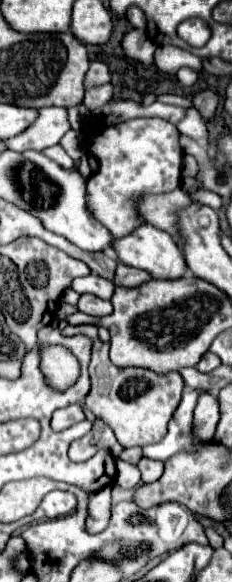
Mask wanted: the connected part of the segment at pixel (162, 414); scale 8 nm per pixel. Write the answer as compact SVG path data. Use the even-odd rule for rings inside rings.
M66 326L61 330L64 336L84 334L92 340L92 360L90 360L90 380L92 390L84 400L84 406L100 420L104 420L112 432L116 432L118 442L122 442L124 448L132 446L146 446L160 442L167 432L167 425L180 404L180 396L184 390L184 380L178 372L172 372L170 376L158 376L156 372L144 370L144 368L118 368L110 364L108 358L108 344L100 342L98 328L96 326ZM142 398L142 402L140 402ZM142 418L150 418L142 422ZM134 428L140 430L140 434L134 432Z

